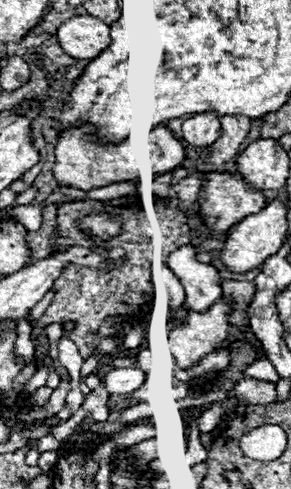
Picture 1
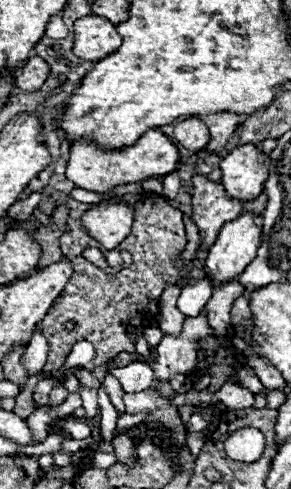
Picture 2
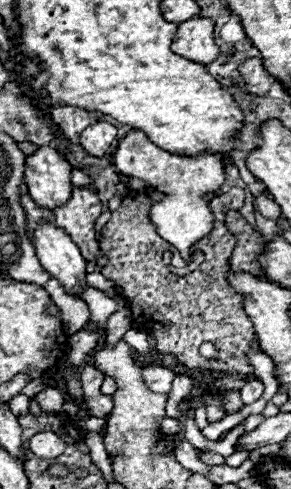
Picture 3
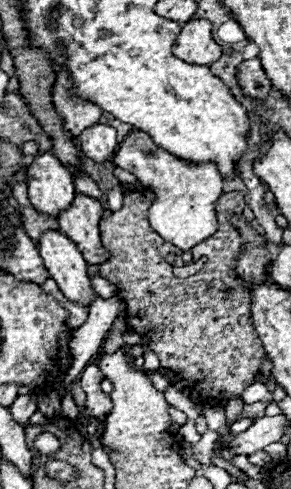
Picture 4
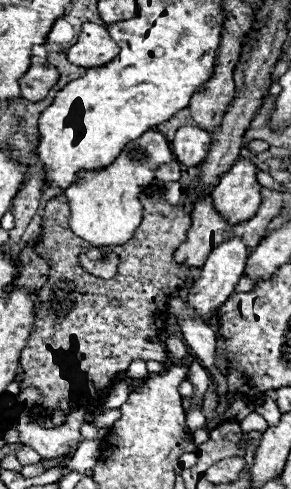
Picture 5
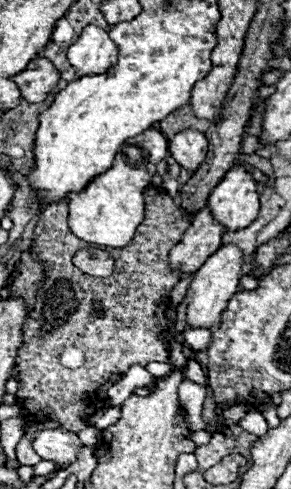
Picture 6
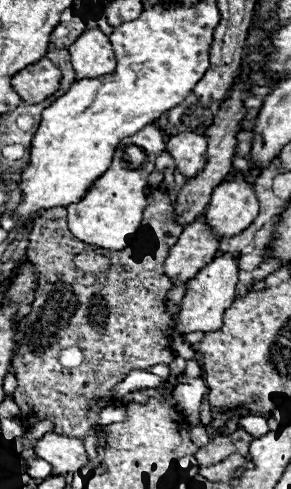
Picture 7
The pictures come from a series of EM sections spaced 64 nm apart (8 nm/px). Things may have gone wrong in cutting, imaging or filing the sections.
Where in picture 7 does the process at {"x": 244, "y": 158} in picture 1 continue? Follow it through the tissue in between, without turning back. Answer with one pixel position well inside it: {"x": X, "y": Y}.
{"x": 234, "y": 205}

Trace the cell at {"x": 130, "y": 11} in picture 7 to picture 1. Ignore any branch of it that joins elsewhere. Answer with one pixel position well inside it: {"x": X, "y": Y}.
{"x": 106, "y": 6}

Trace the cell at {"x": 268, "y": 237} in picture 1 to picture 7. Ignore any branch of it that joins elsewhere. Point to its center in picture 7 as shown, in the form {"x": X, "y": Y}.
{"x": 212, "y": 291}

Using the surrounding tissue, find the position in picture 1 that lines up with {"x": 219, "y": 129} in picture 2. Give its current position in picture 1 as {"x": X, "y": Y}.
{"x": 232, "y": 127}

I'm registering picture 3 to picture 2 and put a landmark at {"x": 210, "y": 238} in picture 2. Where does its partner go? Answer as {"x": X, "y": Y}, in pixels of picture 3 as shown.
{"x": 80, "y": 238}

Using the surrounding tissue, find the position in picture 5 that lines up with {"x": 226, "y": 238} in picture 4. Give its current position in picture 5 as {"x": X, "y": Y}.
{"x": 64, "y": 238}

